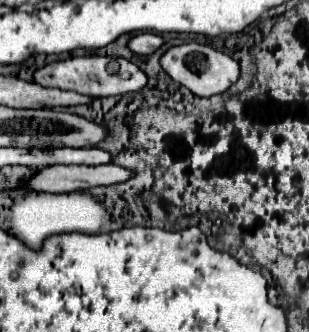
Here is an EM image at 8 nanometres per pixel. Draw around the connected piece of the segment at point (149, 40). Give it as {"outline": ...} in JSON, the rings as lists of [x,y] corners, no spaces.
{"outline":[[[140,32],[136,36],[132,36],[128,40],[128,48],[134,52],[134,54],[152,54],[156,48],[162,46],[162,38],[158,34],[152,34],[152,32]]]}

